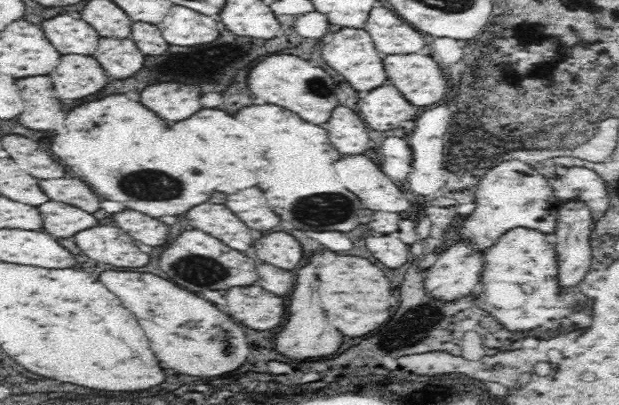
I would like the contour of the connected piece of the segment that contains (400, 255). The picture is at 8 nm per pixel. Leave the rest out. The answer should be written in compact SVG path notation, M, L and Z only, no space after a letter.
M373 234L365 238L365 244L367 250L387 268L399 268L409 260L409 246L403 244L399 238Z

